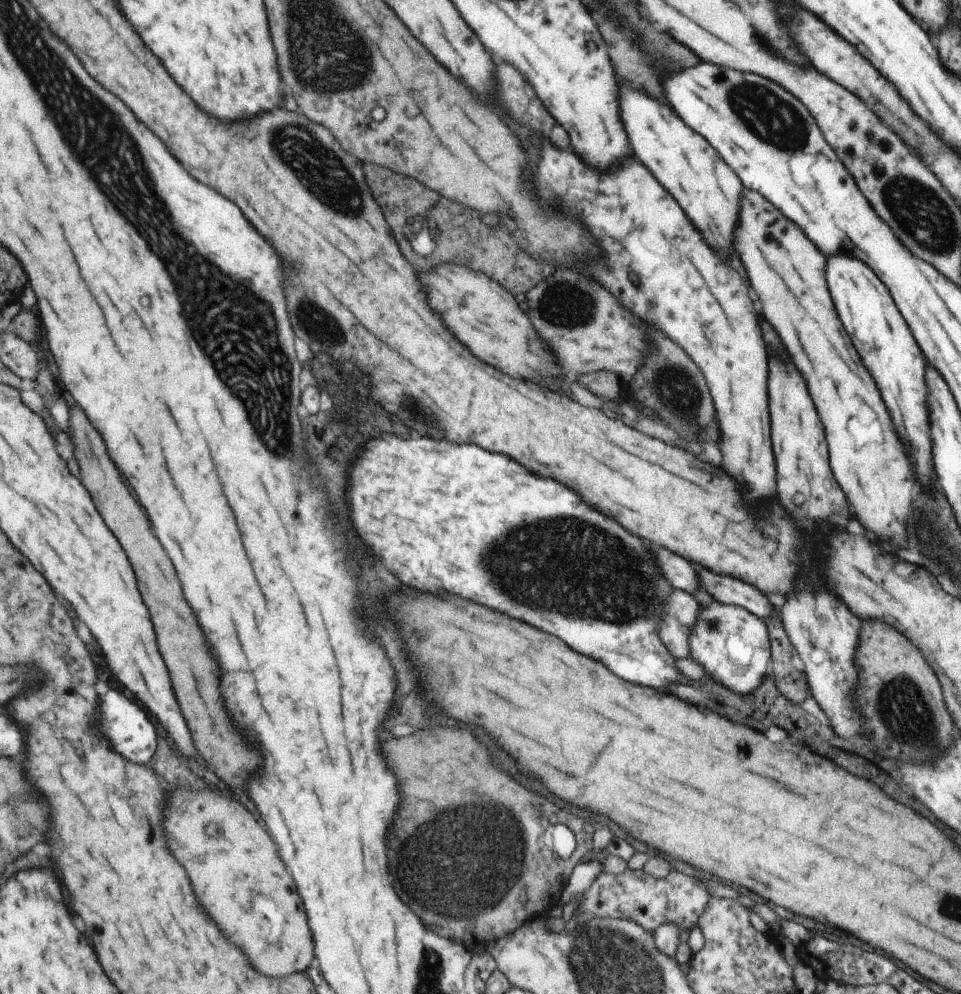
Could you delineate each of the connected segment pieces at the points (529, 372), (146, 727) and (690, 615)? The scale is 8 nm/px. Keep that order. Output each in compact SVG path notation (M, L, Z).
M440 262L438 267L427 272L420 270L419 280L423 280L423 288L427 288L431 308L447 320L447 328L451 328L479 360L487 360L487 364L499 368L499 372L507 372L507 376L535 382L541 380L541 384L553 382L557 366L553 364L551 354L531 330L523 304L519 304L503 284L497 284L467 264L453 262Z
M109 690L103 696L103 732L107 732L107 740L111 740L111 746L121 756L127 756L127 760L131 762L147 764L157 752L157 730L151 718L147 722L145 710L117 690Z
M673 589L666 603L662 604L657 632L675 659L689 656L688 632L698 616L698 606L688 592L679 589Z

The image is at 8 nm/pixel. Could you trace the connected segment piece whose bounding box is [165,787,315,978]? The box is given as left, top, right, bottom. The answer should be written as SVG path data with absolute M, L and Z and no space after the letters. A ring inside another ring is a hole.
M179 787L171 790L165 828L169 848L187 864L207 916L247 952L259 972L283 978L305 972L313 964L313 932L295 878L281 860L271 834L245 804L211 788Z

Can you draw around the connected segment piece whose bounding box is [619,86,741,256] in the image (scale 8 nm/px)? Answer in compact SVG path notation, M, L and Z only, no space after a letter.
M625 86L625 94L619 98L619 110L623 112L623 128L627 128L627 136L631 136L633 156L639 156L639 160L663 180L663 188L667 188L667 192L691 212L691 220L699 224L699 232L703 232L715 248L723 248L727 256L733 256L733 232L737 228L741 200L741 182L735 172L667 106Z

